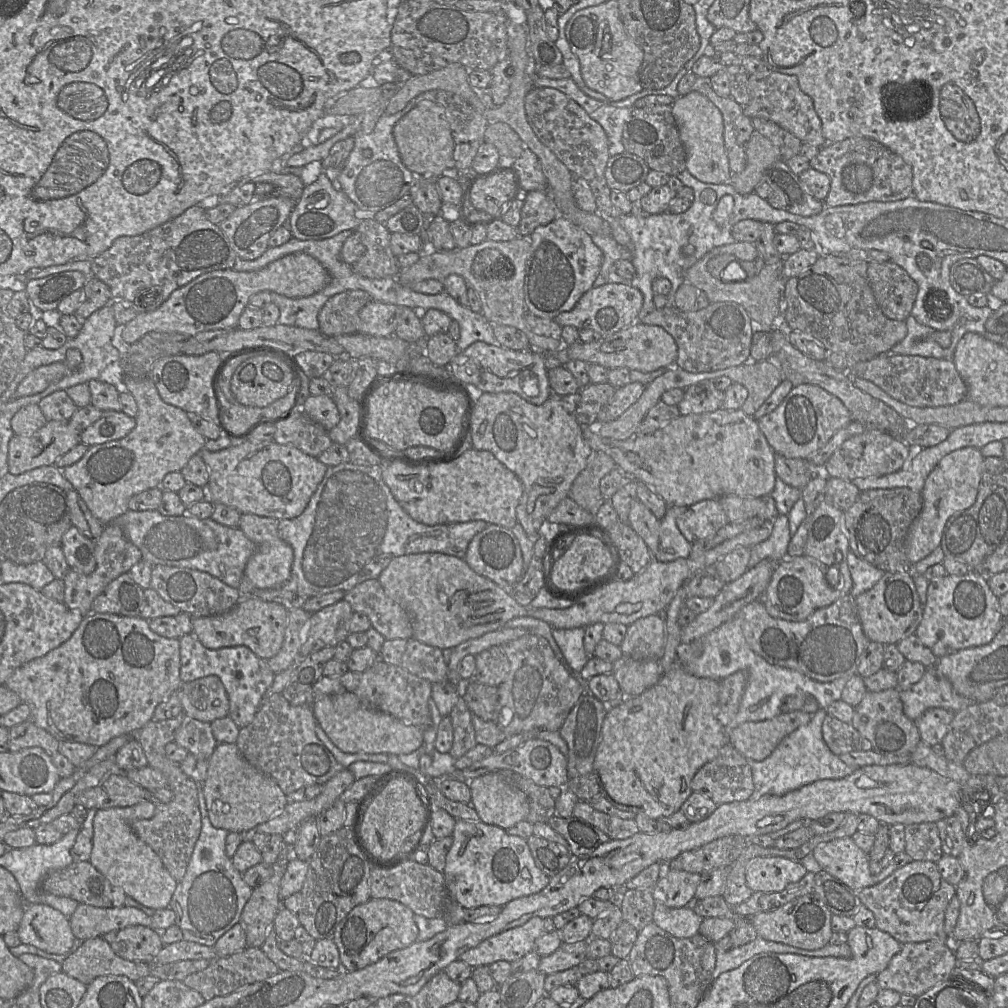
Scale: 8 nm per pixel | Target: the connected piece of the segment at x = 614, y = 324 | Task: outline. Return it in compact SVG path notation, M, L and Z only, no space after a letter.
M606 283L599 287L592 287L572 310L560 313L554 320L561 327L573 326L578 330L591 329L601 336L608 336L637 322L643 301L643 294L630 284Z

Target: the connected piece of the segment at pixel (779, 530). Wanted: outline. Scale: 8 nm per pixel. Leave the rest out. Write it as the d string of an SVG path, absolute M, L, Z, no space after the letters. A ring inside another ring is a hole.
M778 515L772 522L772 533L765 541L751 547L748 568L752 568L764 559L780 562L787 556L791 540L789 519L787 515Z

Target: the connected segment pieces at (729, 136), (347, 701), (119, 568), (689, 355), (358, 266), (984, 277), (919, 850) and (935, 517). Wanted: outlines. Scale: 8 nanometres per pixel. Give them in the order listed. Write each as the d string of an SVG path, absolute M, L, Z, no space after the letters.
M697 76L693 91L706 96L720 110L730 170L732 174L738 174L745 169L746 147L755 129L751 119L744 114L744 107L732 97L719 96L710 85L709 79Z
M353 693L322 697L311 708L328 738L345 753L405 755L422 748L423 731L387 713L365 706Z
M115 523L104 525L100 537L95 541L96 568L91 574L81 574L69 570L64 577L64 603L73 611L87 615L91 611L93 600L115 578L129 572L130 568L142 560L141 551L125 536L121 527Z
M732 302L710 303L699 311L681 311L676 307L654 309L641 321L666 330L675 340L678 356L674 365L691 372L702 373L722 370L750 360L752 336L756 330L747 311Z
M364 220L354 231L360 234L366 252L352 265L352 270L371 279L396 277L401 268L391 250L391 232L385 224L376 220Z
M974 258L956 261L950 269L950 283L965 297L973 294L990 295L995 279Z
M936 823L905 825L905 852L916 861L939 861L944 853Z
M965 447L943 457L928 475L921 496L923 507L910 526L905 539L905 552L912 563L917 563L941 546L948 519L958 511L970 508L976 501L982 478L984 456L980 449Z

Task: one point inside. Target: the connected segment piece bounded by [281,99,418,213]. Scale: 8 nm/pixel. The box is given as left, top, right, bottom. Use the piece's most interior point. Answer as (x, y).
(373, 184)

